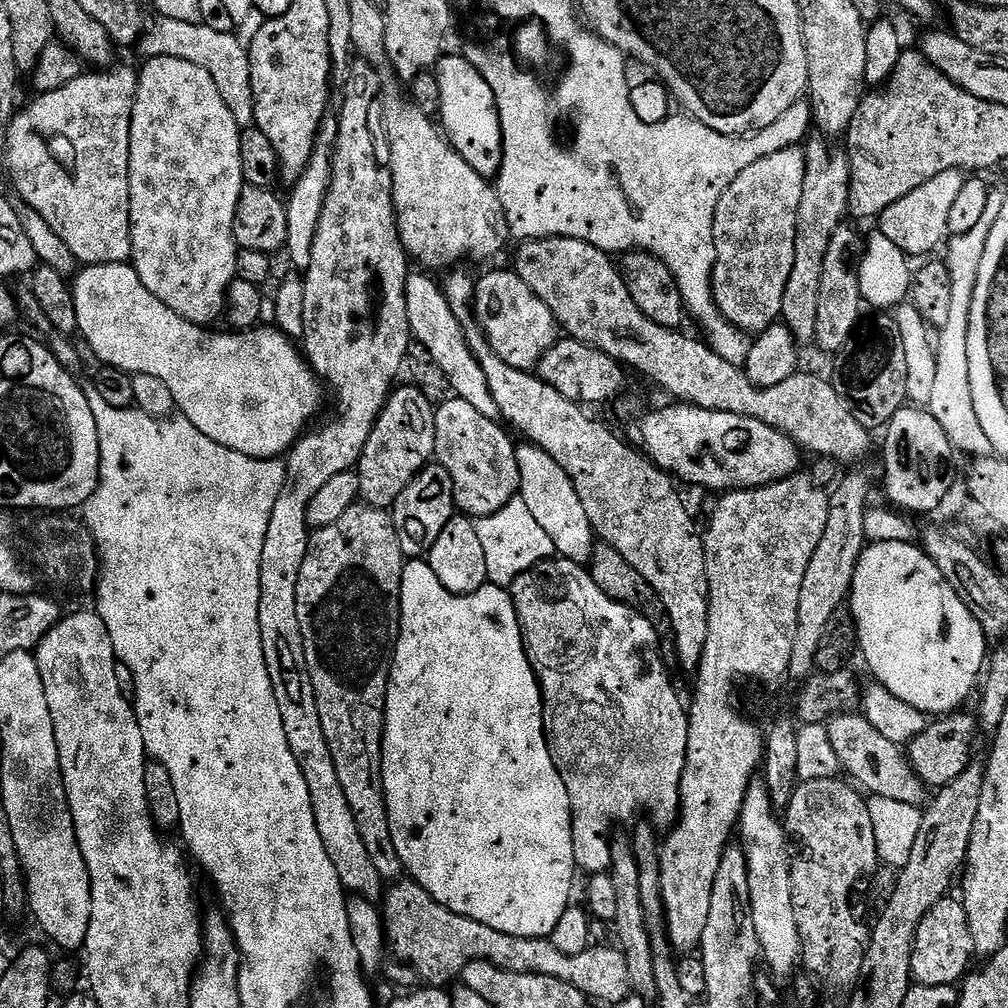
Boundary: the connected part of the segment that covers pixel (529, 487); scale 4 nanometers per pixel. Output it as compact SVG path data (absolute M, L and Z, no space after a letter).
M521 443L516 450L516 461L520 471L518 495L524 499L530 514L534 514L538 526L550 534L550 542L554 542L557 553L563 559L573 560L575 564L584 566L592 559L594 533L590 518L586 518L586 510L582 510L582 502L572 485L572 479L554 462L546 450L537 444Z

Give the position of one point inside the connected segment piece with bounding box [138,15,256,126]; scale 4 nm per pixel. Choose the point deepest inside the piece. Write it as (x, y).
(223, 56)

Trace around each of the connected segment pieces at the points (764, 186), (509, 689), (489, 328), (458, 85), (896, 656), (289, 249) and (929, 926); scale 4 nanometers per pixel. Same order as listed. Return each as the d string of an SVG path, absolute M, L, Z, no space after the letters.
M803 147L783 148L758 162L754 162L754 166L746 166L746 170L742 170L742 174L738 174L738 178L734 178L734 182L730 182L730 186L718 202L718 210L714 214L714 222L712 223L714 250L716 251L716 261L712 267L712 297L720 313L734 327L739 328L745 334L762 333L771 324L775 324L781 319L782 294L786 294L786 282L790 282L790 270L794 270L794 242L796 241L796 227L798 226L798 206L802 206L802 182L806 182L806 158Z
M412 558L407 561L402 570L402 586L400 587L400 637L396 639L396 650L392 653L392 673L388 675L388 693L386 694L386 706L384 707L384 755L382 757L384 770L384 801L388 807L388 829L394 838L394 850L398 850L398 858L404 864L404 872L411 879L423 886L434 899L442 906L446 906L454 914L470 918L474 922L482 922L482 926L490 926L490 930L498 930L502 934L510 934L518 938L530 938L542 940L548 938L562 914L573 903L572 883L578 877L576 859L574 858L574 838L572 837L572 811L570 810L570 794L566 794L566 782L558 774L558 770L552 761L552 755L548 749L548 739L544 736L544 699L540 693L540 683L536 681L534 670L528 661L528 655L524 649L524 639L520 633L520 623L516 617L516 607L511 595L505 589L496 584L483 584L477 592L471 592L465 596L455 596L448 592L442 582L438 582L438 576L428 565L427 559Z
M514 270L488 272L476 280L474 315L498 358L512 368L535 369L542 354L546 354L546 350L550 350L558 338L554 314L550 314L546 302L542 302L542 298L538 298L538 294L534 294L534 290L530 290L530 286L526 286L526 282L522 282Z
M464 54L441 56L436 62L434 73L441 94L438 120L448 143L478 175L485 178L499 176L504 149L502 128L493 91L490 90L488 83Z
M878 542L877 544L869 543L864 552L858 558L858 566L854 570L852 579L852 591L850 593L850 611L854 622L856 623L856 639L858 641L859 655L864 655L864 660L868 663L868 668L872 671L871 679L875 683L886 686L894 698L902 698L906 706L914 706L917 710L927 714L932 718L939 718L945 714L952 714L957 711L956 708L968 695L975 693L978 688L978 681L986 668L986 657L990 652L990 641L984 635L982 626L974 618L974 614L962 602L962 598L946 582L942 570L934 566L934 562L924 552L923 547L917 546L912 542Z
M335 115L325 116L316 135L316 145L310 154L310 162L304 173L291 185L292 193L286 196L288 217L286 218L286 256L292 259L296 270L310 266L310 250L314 246L314 234L318 230L318 218L322 218L322 206L326 202L326 194L332 177L332 154L338 138L338 119Z
M952 899L938 901L918 926L912 955L912 979L915 983L926 986L955 985L965 979L969 971L968 963L974 960L966 910L959 899Z

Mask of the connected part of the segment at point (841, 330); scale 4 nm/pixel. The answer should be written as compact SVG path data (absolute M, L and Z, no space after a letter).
M841 226L834 230L830 246L826 246L826 262L822 262L822 286L818 290L818 330L815 347L835 354L846 346L852 337L852 331L861 323L860 308L865 307L864 295L860 289L860 257L864 255L863 235L859 236L854 229Z

